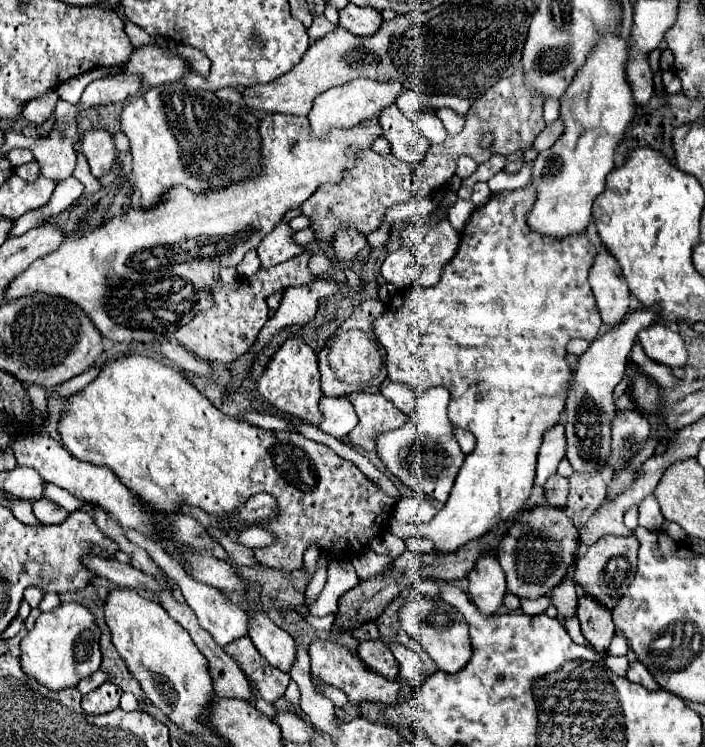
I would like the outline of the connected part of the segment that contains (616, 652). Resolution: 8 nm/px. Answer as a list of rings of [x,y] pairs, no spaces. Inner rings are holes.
[[[617,632],[613,642],[611,642],[611,646],[609,646],[609,650],[607,650],[607,654],[611,654],[611,656],[625,656],[627,650],[629,650],[627,648],[627,640]]]

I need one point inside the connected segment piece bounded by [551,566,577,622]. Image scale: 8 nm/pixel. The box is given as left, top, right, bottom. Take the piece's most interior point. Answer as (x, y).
(564, 598)

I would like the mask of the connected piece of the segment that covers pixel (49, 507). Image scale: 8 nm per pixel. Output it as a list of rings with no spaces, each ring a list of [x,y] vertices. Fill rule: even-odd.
[[[47,498],[33,502],[33,512],[41,524],[61,524],[69,516],[69,512],[65,508],[57,506],[55,502],[51,502]]]

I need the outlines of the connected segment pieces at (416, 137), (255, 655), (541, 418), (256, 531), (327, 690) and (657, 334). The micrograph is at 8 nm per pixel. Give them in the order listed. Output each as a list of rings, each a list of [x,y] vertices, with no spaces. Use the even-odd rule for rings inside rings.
[[[389,106],[385,112],[381,112],[379,120],[385,138],[391,142],[393,156],[411,166],[417,166],[429,148],[425,136],[417,132],[417,124],[403,116],[397,106]]]
[[[243,636],[235,642],[229,642],[225,646],[225,652],[229,652],[229,656],[233,656],[237,660],[239,668],[251,680],[255,680],[263,700],[267,700],[271,704],[285,694],[285,688],[291,680],[289,674],[283,674],[281,670],[275,670],[273,666],[269,666],[269,662],[257,652],[257,648],[253,646],[253,642],[247,636]]]
[[[527,184],[521,190],[503,190],[491,196],[491,200],[485,206],[479,206],[469,222],[465,224],[463,232],[461,232],[461,244],[457,254],[453,256],[453,260],[445,266],[445,272],[439,280],[437,286],[431,288],[405,288],[401,292],[395,292],[389,300],[387,300],[387,310],[385,314],[377,316],[373,320],[373,332],[381,344],[381,348],[385,350],[385,364],[387,364],[387,372],[389,372],[389,380],[391,382],[401,382],[411,386],[411,390],[417,396],[423,396],[423,388],[433,388],[433,386],[443,386],[449,390],[451,400],[449,400],[449,420],[451,424],[455,424],[457,428],[465,428],[469,430],[475,438],[477,438],[477,446],[475,450],[465,458],[455,486],[449,494],[449,500],[445,502],[445,506],[435,514],[435,518],[427,524],[401,524],[391,520],[389,524],[389,532],[407,540],[411,536],[425,536],[429,540],[435,542],[435,550],[439,552],[453,552],[453,548],[459,548],[461,544],[467,544],[473,538],[479,538],[483,534],[487,534],[491,528],[495,528],[499,522],[505,520],[513,520],[513,516],[517,516],[525,504],[527,498],[531,496],[531,488],[533,488],[533,480],[535,480],[535,464],[537,464],[537,454],[539,454],[539,446],[543,440],[543,434],[553,428],[559,422],[559,416],[563,412],[565,406],[565,396],[569,392],[569,382],[571,382],[571,368],[565,362],[567,356],[567,342],[573,338],[585,338],[585,340],[595,340],[601,328],[601,316],[597,312],[597,304],[595,304],[595,296],[589,288],[589,268],[593,266],[593,260],[597,256],[597,248],[595,244],[587,238],[587,230],[581,234],[573,234],[573,236],[565,236],[563,240],[559,238],[551,238],[545,234],[539,234],[535,230],[531,230],[527,226],[527,214],[531,212],[533,204],[537,198],[537,190],[533,184]]]
[[[253,526],[253,528],[245,528],[245,530],[239,534],[237,542],[239,542],[239,544],[243,544],[243,546],[259,548],[259,546],[269,546],[269,544],[273,544],[275,540],[271,540],[271,538],[273,538],[273,536],[271,536],[271,532],[265,532],[263,528]]]
[[[321,684],[319,690],[321,690],[323,696],[327,696],[335,706],[343,706],[343,704],[347,704],[347,696],[345,696],[345,692],[341,692],[341,690],[337,690],[337,688],[331,688],[329,684]]]
[[[651,324],[649,328],[643,328],[637,338],[643,352],[653,362],[669,368],[683,368],[687,364],[687,348],[683,344],[683,338],[667,324]]]

